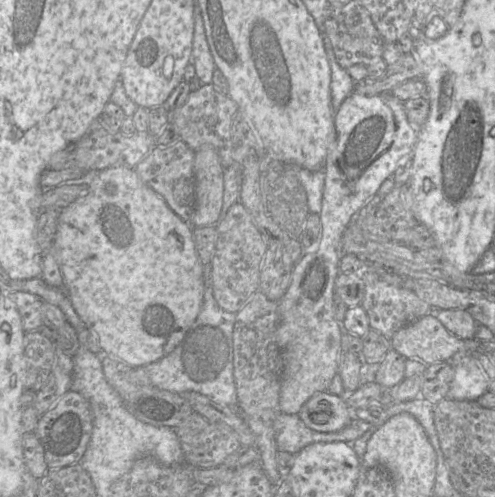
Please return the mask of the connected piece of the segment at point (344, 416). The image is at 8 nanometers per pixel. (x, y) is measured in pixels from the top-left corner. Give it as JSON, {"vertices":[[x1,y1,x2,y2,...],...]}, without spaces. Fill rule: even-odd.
{"vertices":[[324,391,306,401,298,416,308,428,329,433,344,428,352,417,352,411,343,397]]}

